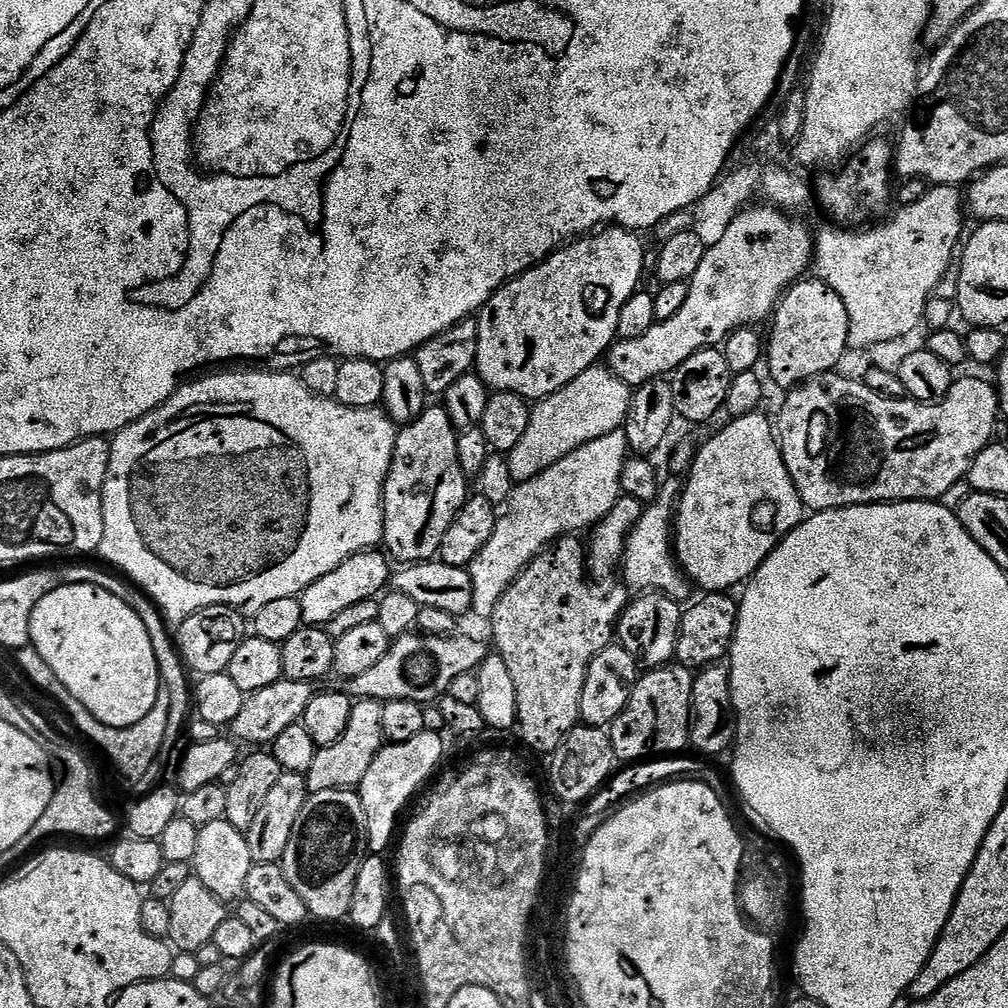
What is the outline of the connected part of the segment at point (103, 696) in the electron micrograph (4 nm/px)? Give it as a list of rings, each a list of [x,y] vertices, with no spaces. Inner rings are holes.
[[[68,584],[54,590],[50,594],[46,594],[32,612],[29,618],[29,624],[26,627],[27,634],[32,635],[30,644],[36,648],[38,654],[42,656],[42,661],[54,672],[58,681],[66,686],[66,690],[73,695],[98,720],[100,724],[108,727],[130,727],[134,726],[150,713],[153,709],[155,700],[162,687],[162,673],[158,670],[158,658],[154,658],[154,646],[150,642],[150,634],[146,634],[146,626],[142,622],[142,618],[138,618],[138,614],[134,612],[131,605],[122,598],[115,597],[114,594],[92,584]]]

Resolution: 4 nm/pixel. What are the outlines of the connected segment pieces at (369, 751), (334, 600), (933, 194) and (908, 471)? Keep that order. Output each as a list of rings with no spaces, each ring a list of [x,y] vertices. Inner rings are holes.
[[[357,699],[346,722],[346,730],[330,746],[319,749],[310,770],[306,773],[309,793],[322,790],[359,789],[366,770],[370,770],[374,758],[386,741],[382,730],[382,704],[379,700]]]
[[[365,550],[341,562],[334,570],[330,570],[330,574],[318,578],[318,582],[314,582],[298,597],[304,624],[323,626],[355,603],[379,597],[390,584],[388,564],[390,565],[389,557],[383,551]]]
[[[942,184],[927,190],[929,192],[918,197],[913,204],[898,209],[896,213],[893,211],[885,224],[873,223],[859,230],[831,226],[832,228],[822,229],[820,236],[818,232],[815,237],[814,276],[830,286],[830,290],[834,290],[838,298],[842,298],[842,306],[846,306],[849,349],[876,348],[879,344],[888,344],[891,340],[900,340],[903,336],[910,335],[919,326],[920,319],[928,308],[928,299],[933,299],[938,282],[942,282],[946,270],[953,267],[954,257],[961,243],[960,231],[964,228],[964,216],[966,217],[966,204],[962,199],[961,189]]]
[[[835,371],[825,372],[822,376],[814,376],[811,380],[791,389],[780,408],[780,413],[774,416],[774,431],[780,441],[780,452],[784,455],[786,470],[790,470],[790,478],[802,498],[805,509],[812,512],[825,512],[846,506],[862,506],[863,504],[892,504],[895,500],[934,500],[939,501],[948,490],[959,480],[965,479],[974,462],[986,445],[993,443],[996,432],[996,419],[1002,416],[1000,411],[1000,394],[995,383],[979,380],[976,376],[964,376],[953,379],[948,387],[948,393],[939,404],[922,404],[911,398],[896,399],[884,397],[864,384],[863,379],[851,380],[848,376],[836,376]]]

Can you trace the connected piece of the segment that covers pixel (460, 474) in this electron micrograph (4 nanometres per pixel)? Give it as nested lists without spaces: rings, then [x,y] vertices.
[[[442,406],[425,407],[424,412],[416,420],[403,425],[396,433],[396,449],[384,483],[384,539],[382,544],[387,555],[393,561],[401,560],[399,562],[401,565],[435,561],[439,557],[442,538],[446,530],[450,528],[450,522],[468,501],[470,480],[465,476],[462,466],[459,465],[457,435],[458,429],[450,422],[448,412]]]

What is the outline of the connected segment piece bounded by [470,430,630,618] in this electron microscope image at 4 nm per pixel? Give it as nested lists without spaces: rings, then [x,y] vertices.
[[[623,430],[611,432],[602,438],[594,438],[594,442],[586,442],[534,478],[521,480],[513,487],[497,515],[491,538],[470,565],[473,613],[491,618],[494,606],[498,606],[498,598],[537,554],[557,538],[579,533],[579,528],[591,529],[610,514],[622,495],[620,475],[629,452]]]

